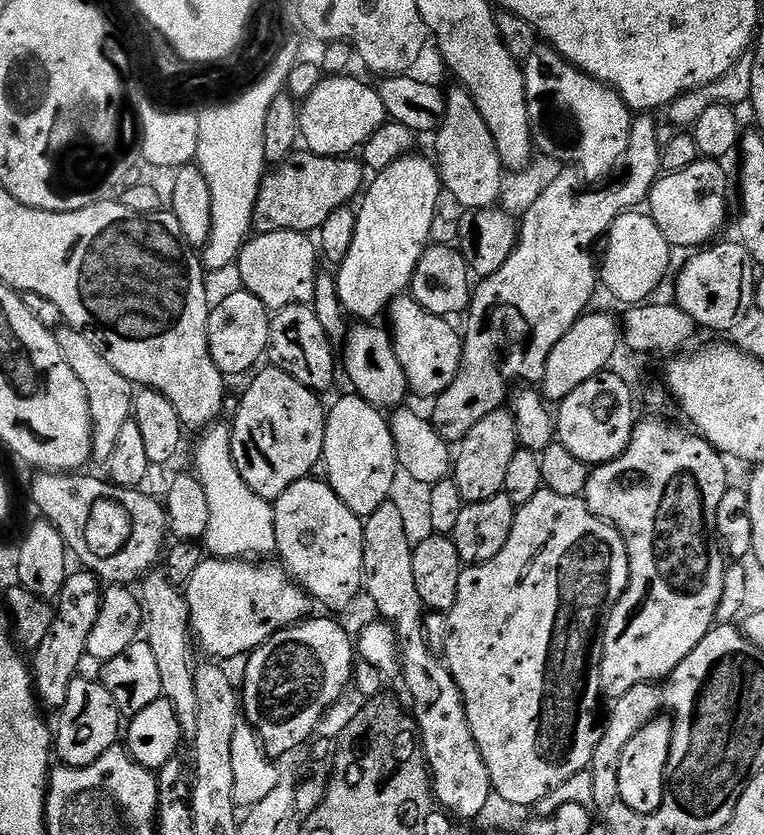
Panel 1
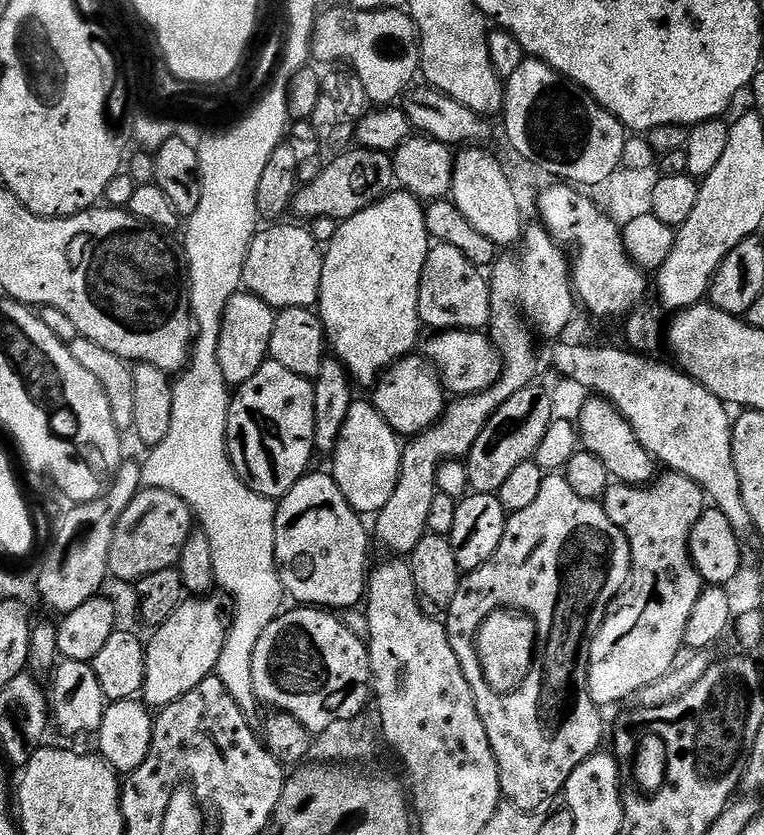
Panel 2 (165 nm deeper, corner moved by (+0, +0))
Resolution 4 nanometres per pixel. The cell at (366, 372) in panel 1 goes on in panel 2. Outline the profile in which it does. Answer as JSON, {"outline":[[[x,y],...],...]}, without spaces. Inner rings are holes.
{"outline":[[[423,355],[403,356],[396,364],[391,364],[374,385],[376,393],[370,396],[378,414],[386,420],[393,431],[404,438],[411,438],[425,432],[432,424],[440,421],[446,407],[446,389],[431,360]]]}

